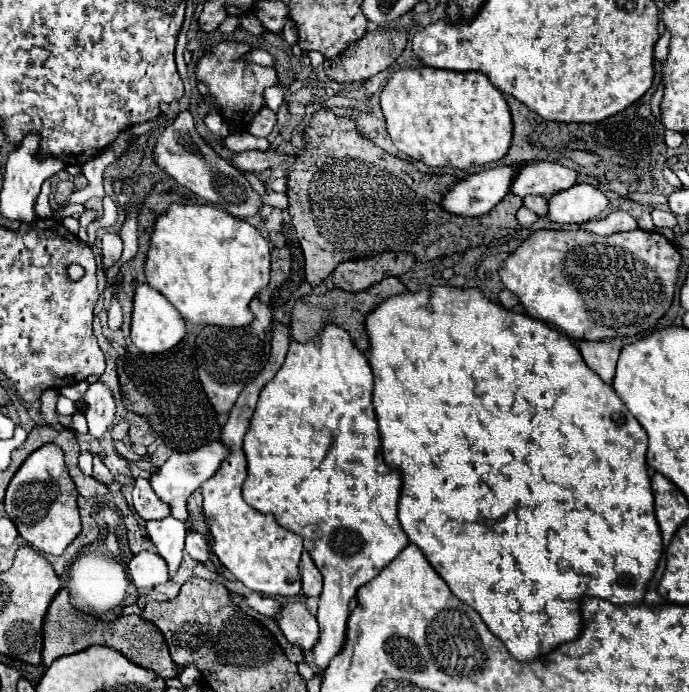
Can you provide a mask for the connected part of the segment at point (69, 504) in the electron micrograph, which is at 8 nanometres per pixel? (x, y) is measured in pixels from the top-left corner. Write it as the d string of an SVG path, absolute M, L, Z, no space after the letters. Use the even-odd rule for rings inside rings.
M44 445L34 451L12 477L4 497L4 507L20 537L24 537L34 549L50 555L62 555L82 529L76 497L74 481L64 465L64 453L56 445Z

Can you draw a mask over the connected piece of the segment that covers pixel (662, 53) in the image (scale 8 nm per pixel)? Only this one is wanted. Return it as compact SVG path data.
M666 29L664 33L662 33L662 37L656 41L656 47L654 47L654 57L656 57L656 61L662 65L664 61L666 61L666 57L668 57L668 43L670 43L670 31Z

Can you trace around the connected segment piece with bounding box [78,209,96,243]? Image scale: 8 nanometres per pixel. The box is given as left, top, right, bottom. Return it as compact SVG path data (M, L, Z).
M86 209L82 215L80 215L80 233L78 233L78 239L82 239L84 243L88 241L88 235L86 235L86 227L96 221L96 211L94 209Z

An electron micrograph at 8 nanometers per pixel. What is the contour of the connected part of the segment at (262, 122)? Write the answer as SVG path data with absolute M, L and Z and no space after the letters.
M262 107L258 111L258 115L254 115L254 119L252 119L250 127L248 127L248 133L254 135L254 137L268 137L272 127L274 127L274 123L276 123L274 111L268 109L268 107Z

